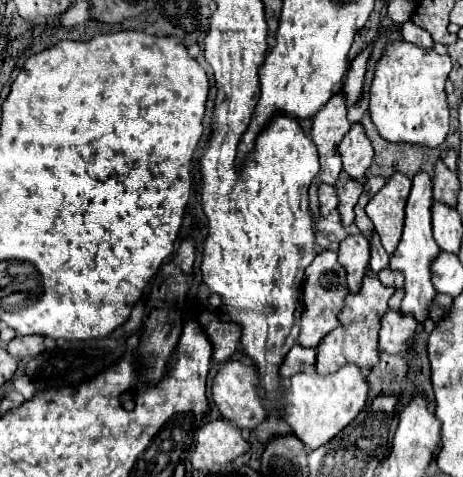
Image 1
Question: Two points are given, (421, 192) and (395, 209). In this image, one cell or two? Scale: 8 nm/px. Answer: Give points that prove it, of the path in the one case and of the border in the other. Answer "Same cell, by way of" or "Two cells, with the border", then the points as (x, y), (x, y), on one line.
Two cells, with the border (390, 255), (393, 255), (401, 241), (406, 216), (405, 208), (411, 193), (412, 179)

